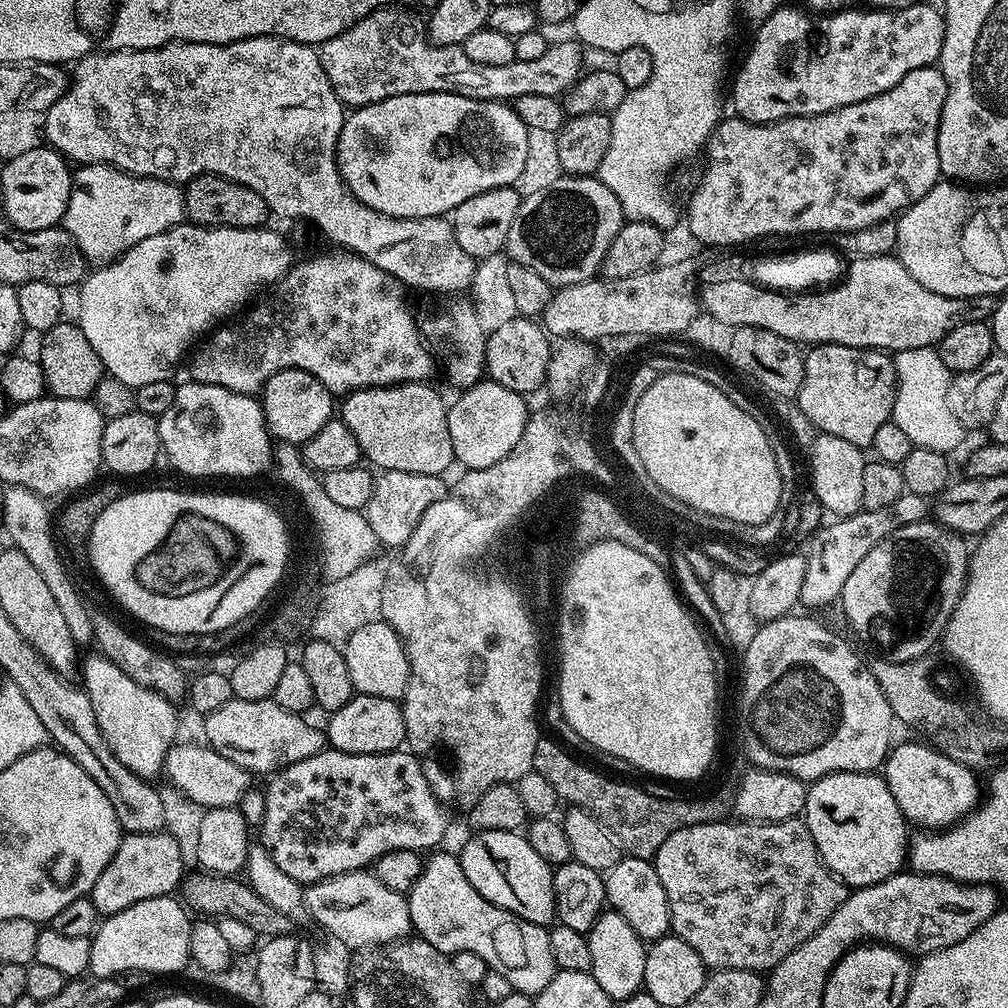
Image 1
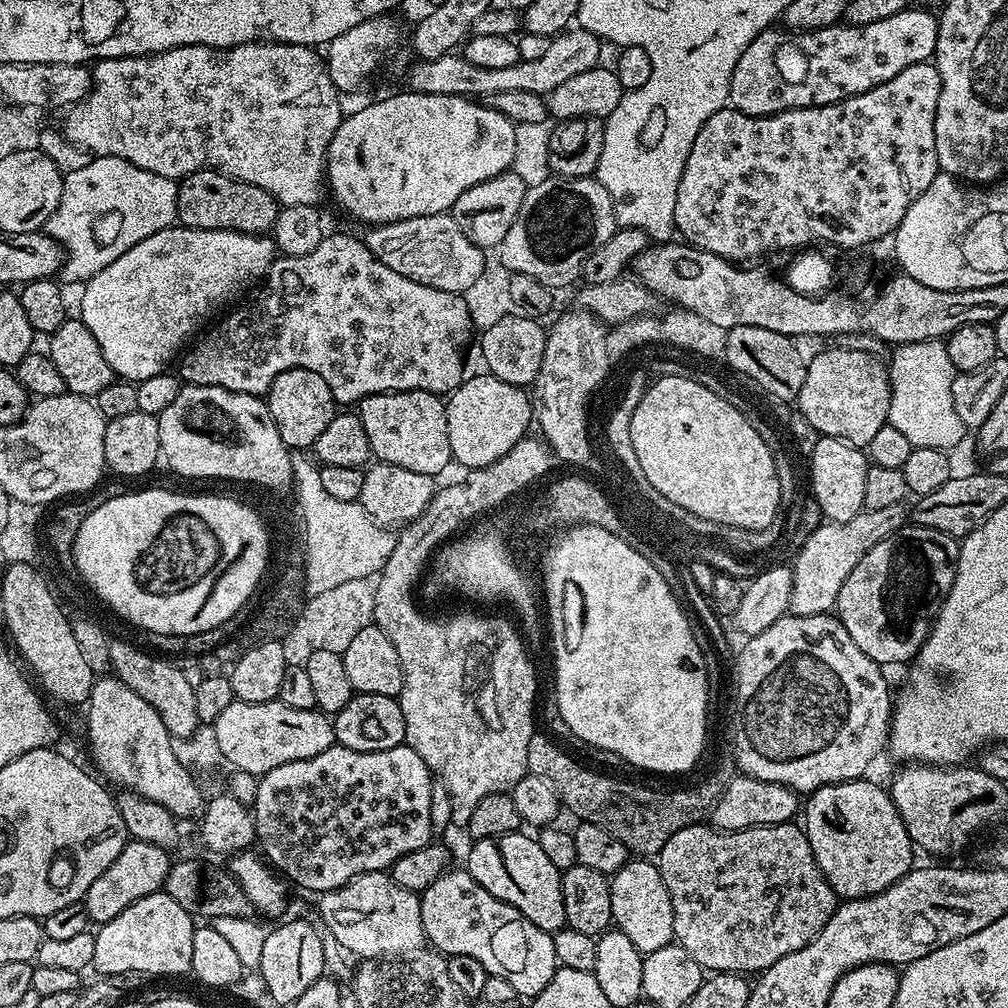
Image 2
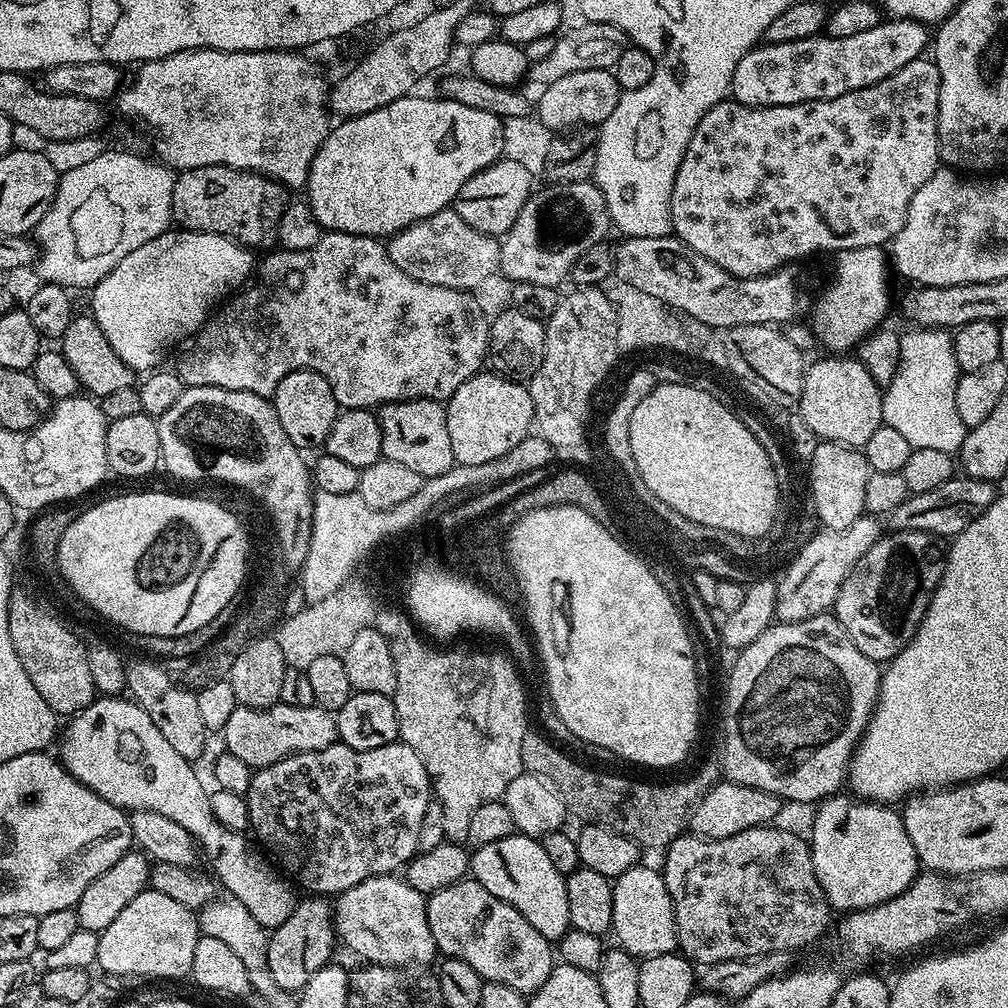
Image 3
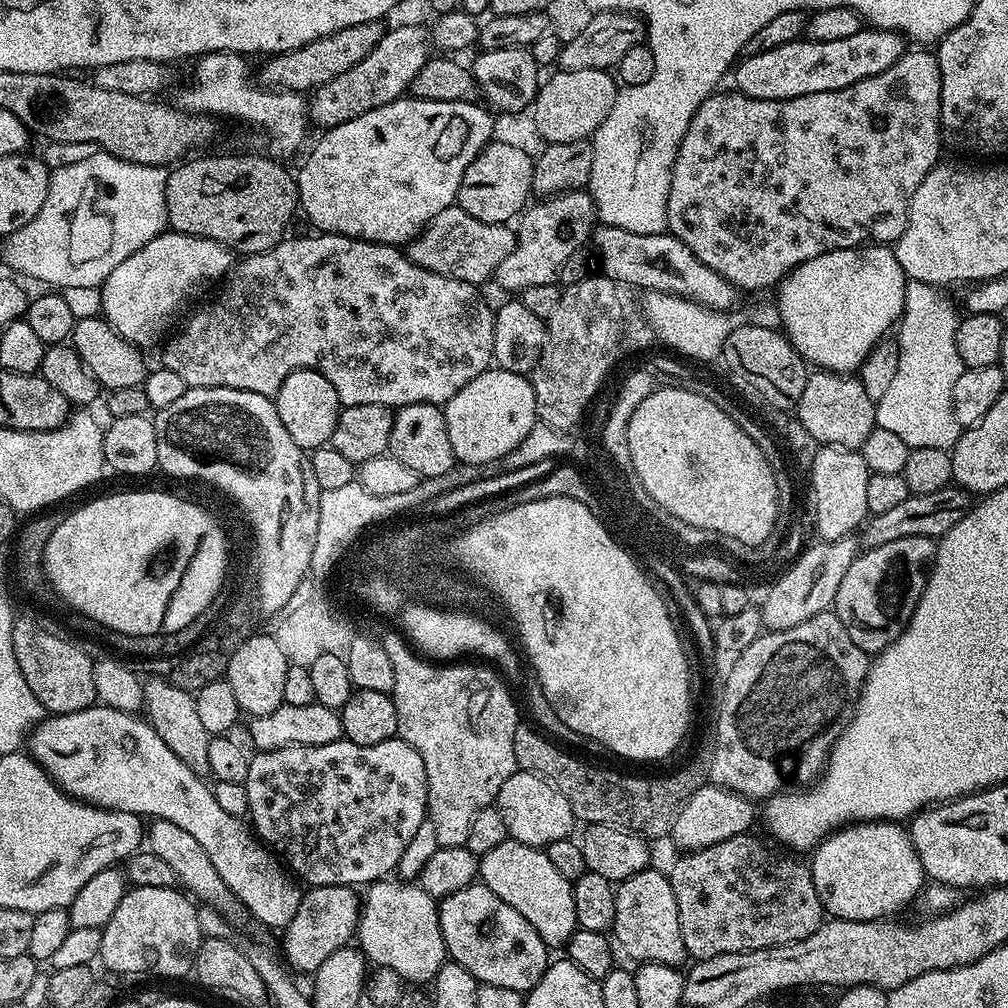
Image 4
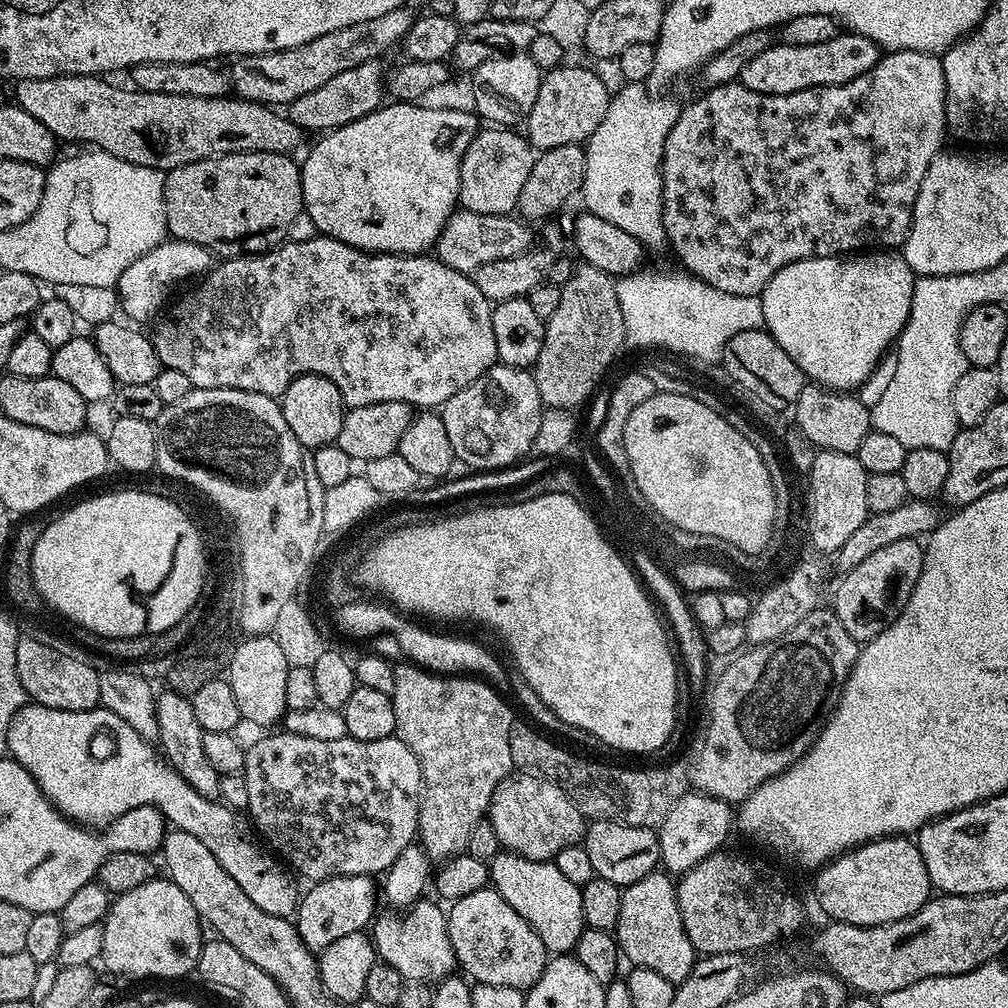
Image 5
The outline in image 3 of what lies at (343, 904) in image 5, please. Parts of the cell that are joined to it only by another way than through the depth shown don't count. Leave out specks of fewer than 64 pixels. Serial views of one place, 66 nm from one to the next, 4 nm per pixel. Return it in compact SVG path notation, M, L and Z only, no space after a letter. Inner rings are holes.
M312 894L309 900L301 899L296 909L282 922L282 926L271 929L268 937L268 961L270 962L270 974L274 974L274 982L278 982L280 988L296 994L301 988L305 988L333 959L332 947L338 944L338 933L334 923L334 908L325 897Z

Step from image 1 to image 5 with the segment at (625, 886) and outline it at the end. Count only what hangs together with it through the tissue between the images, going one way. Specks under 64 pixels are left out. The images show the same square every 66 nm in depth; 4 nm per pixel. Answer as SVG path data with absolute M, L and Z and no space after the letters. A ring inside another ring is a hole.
M664 870L646 874L646 878L638 878L638 882L623 889L622 911L618 914L614 935L623 959L629 965L655 970L666 978L666 982L674 985L684 981L698 959L696 948L690 938L686 938L686 926L682 926L676 884Z

